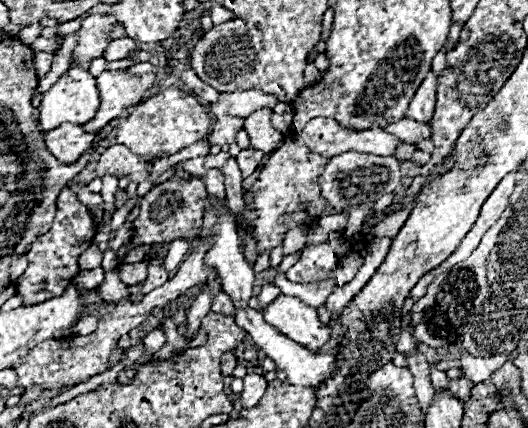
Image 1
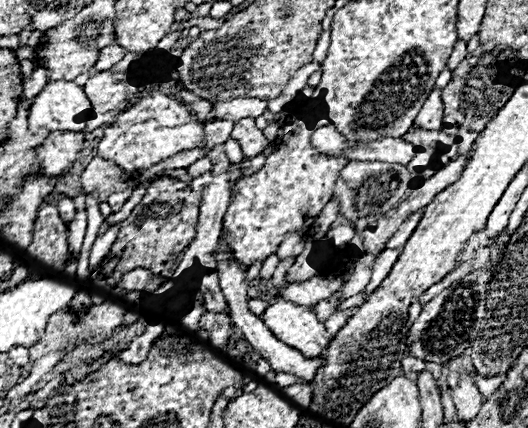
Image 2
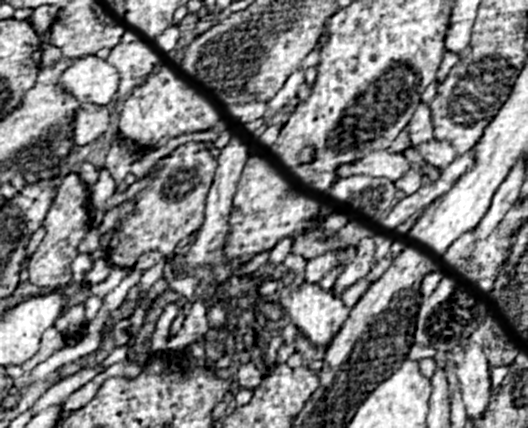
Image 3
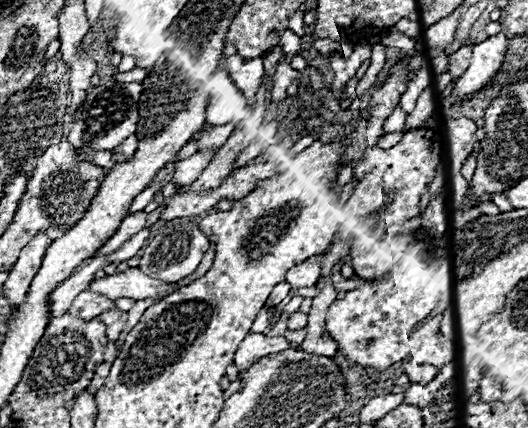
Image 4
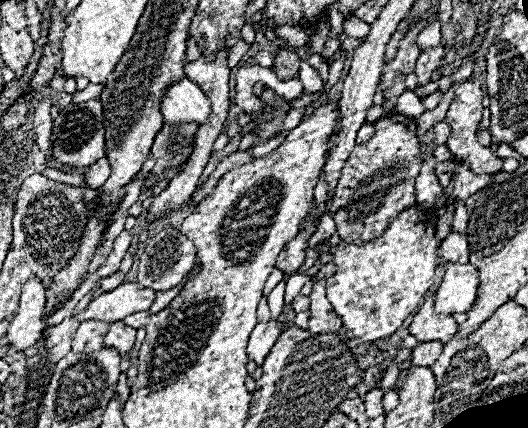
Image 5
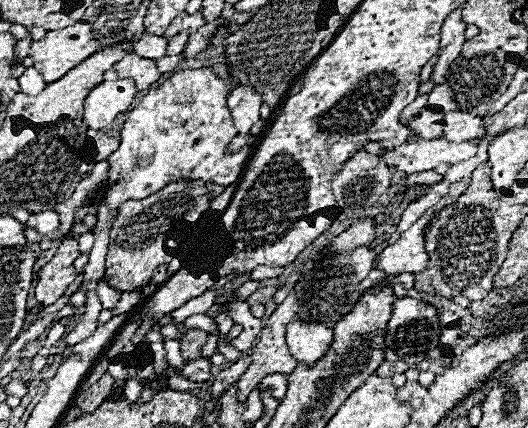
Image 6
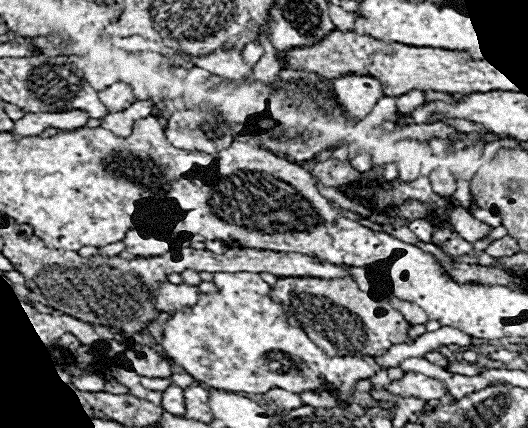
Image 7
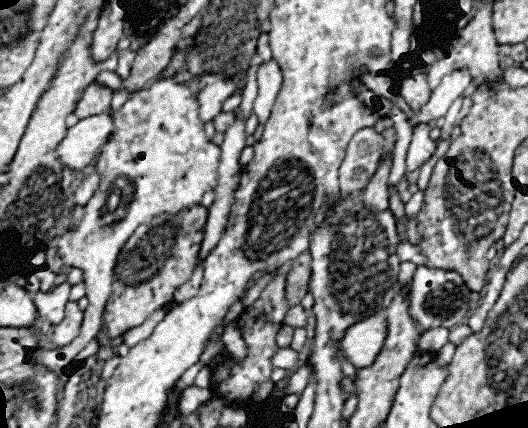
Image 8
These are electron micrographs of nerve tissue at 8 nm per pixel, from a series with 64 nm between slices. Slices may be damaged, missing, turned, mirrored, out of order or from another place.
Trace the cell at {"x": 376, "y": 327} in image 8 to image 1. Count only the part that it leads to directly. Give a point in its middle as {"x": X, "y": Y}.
{"x": 294, "y": 320}

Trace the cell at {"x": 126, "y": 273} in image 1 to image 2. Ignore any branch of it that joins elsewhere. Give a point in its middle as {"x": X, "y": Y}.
{"x": 137, "y": 279}

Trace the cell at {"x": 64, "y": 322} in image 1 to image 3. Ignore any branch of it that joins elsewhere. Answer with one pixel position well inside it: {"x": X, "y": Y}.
{"x": 11, "y": 338}

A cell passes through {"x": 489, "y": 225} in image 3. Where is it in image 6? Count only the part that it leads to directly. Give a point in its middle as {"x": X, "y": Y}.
{"x": 508, "y": 153}

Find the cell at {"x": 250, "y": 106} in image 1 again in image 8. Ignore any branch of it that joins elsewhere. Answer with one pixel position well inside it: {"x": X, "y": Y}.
{"x": 269, "y": 82}

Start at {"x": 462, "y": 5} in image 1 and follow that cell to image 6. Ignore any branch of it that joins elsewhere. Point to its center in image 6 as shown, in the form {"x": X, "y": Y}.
{"x": 454, "y": 30}

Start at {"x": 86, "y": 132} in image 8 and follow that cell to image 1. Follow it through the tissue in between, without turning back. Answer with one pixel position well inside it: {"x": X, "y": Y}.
{"x": 74, "y": 99}

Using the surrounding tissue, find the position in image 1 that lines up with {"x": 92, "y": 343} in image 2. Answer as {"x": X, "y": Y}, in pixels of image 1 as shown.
{"x": 82, "y": 370}

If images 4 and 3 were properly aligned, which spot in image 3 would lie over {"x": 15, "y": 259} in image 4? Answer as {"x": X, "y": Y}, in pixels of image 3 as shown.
{"x": 518, "y": 197}

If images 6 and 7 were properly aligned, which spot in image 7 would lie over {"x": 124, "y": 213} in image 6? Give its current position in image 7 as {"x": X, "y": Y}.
{"x": 333, "y": 352}

